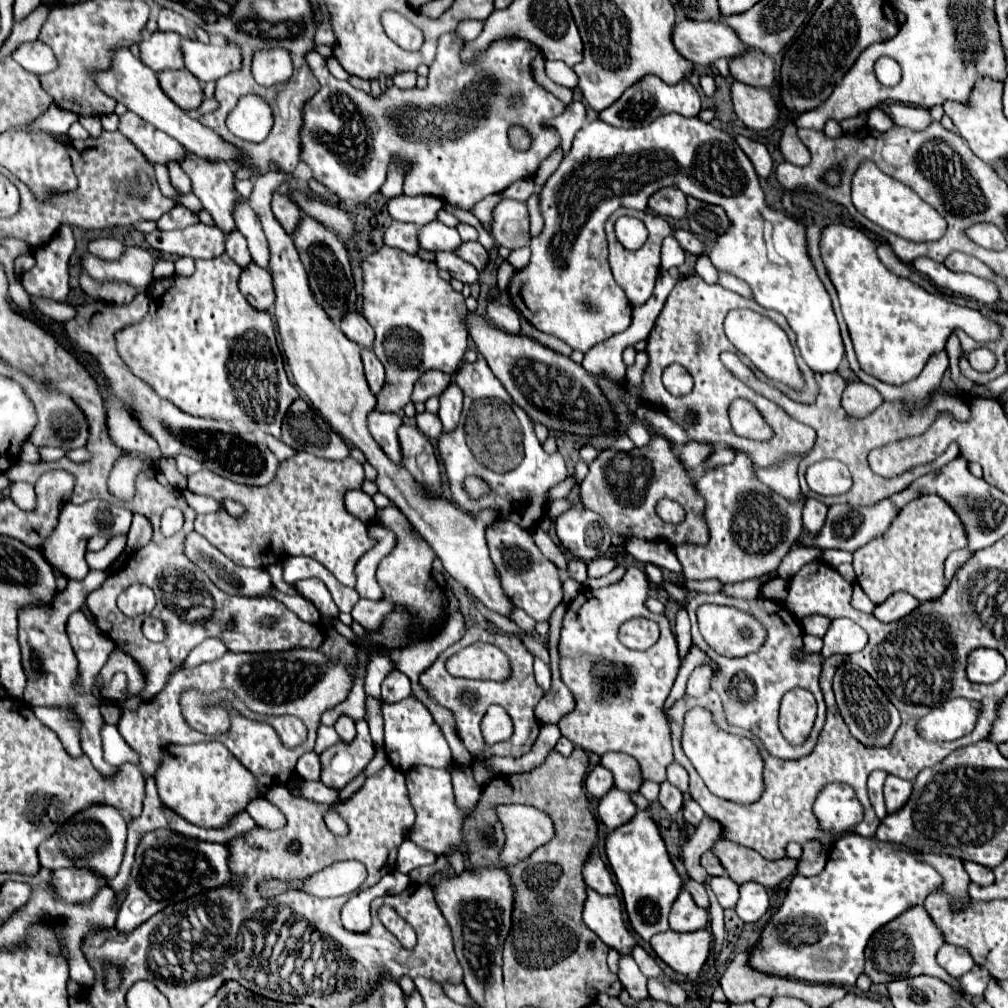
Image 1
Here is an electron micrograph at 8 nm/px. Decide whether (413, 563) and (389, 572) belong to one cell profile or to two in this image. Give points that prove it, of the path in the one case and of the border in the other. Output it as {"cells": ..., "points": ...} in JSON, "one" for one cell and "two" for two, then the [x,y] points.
{"cells":"one","points":[[399,564]]}

